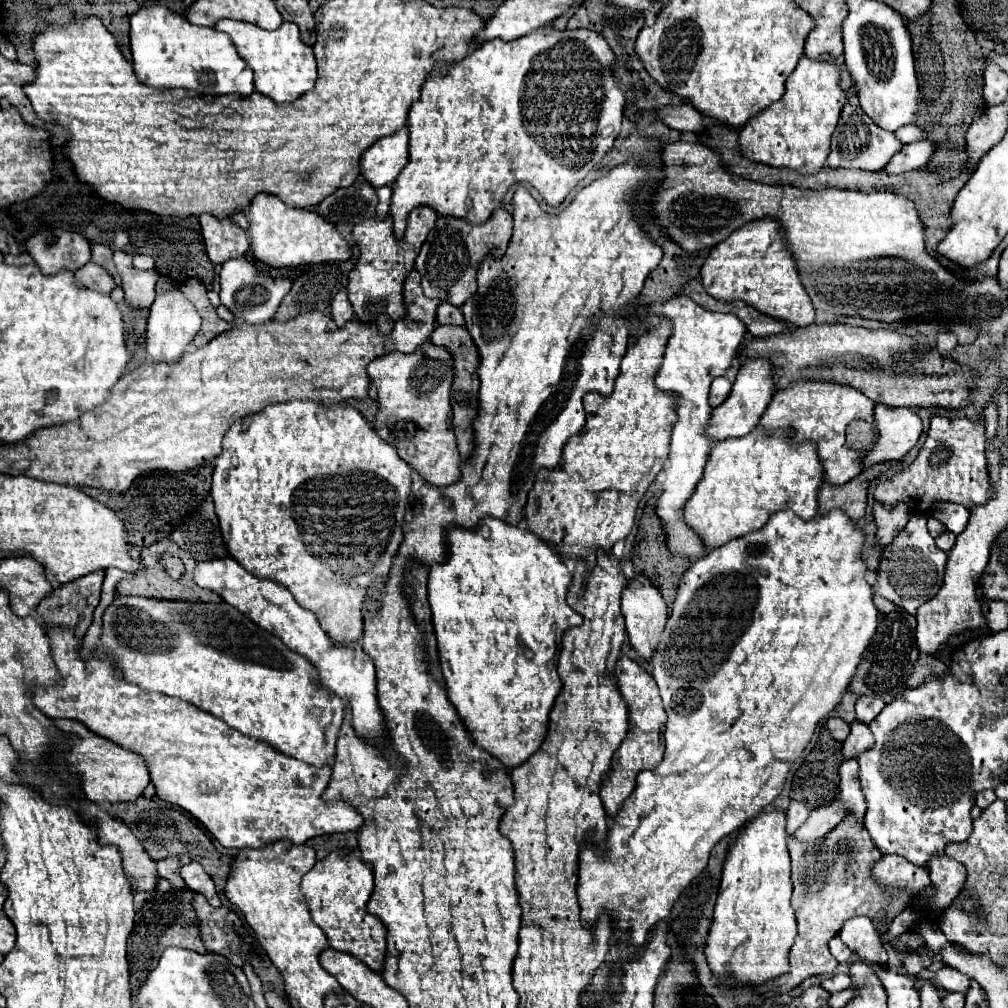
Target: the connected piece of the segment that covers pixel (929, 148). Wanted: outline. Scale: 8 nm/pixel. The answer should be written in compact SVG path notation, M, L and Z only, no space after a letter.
M918 140L918 142L906 144L902 148L902 152L898 152L894 156L894 160L890 160L890 164L888 164L888 168L884 168L884 172L902 174L902 172L908 172L914 168L922 168L930 160L930 156L936 152L936 148L938 148L938 144L932 140Z

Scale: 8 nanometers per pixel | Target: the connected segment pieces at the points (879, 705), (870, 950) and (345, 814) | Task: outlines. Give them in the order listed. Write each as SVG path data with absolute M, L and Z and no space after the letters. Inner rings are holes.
M860 696L856 702L856 720L862 724L870 724L884 708L884 702L880 698Z
M852 918L847 920L839 932L841 940L854 950L862 960L874 964L886 964L888 952L880 940L870 918Z
M52 630L48 632L48 638L52 634L52 640L50 640L50 646L52 646L52 656L54 656L54 662L62 674L62 688L60 686L54 686L54 688L46 688L46 690L34 690L32 696L34 696L34 704L38 710L42 710L46 716L50 718L66 718L66 720L78 720L82 722L88 730L96 732L98 736L104 736L124 748L130 748L132 752L144 756L144 760L148 762L148 768L150 768L150 776L152 776L152 784L156 786L156 794L166 800L166 802L172 802L184 810L188 810L194 818L198 818L206 828L208 832L226 848L262 848L266 844L272 844L272 842L278 842L278 840L292 840L294 844L304 844L306 840L314 838L314 836L322 836L322 834L344 834L344 832L354 832L362 826L362 814L356 810L356 806L350 802L350 800L324 800L322 794L327 788L329 783L332 769L329 765L322 767L316 767L312 764L306 764L302 760L296 760L292 756L286 756L282 752L276 752L276 748L272 748L268 742L262 742L262 740L256 740L256 738L250 738L250 736L244 736L242 732L230 728L228 724L224 724L220 718L212 716L210 712L204 712L200 708L196 708L194 704L190 702L184 702L184 700L178 700L178 698L172 698L172 696L166 696L166 694L158 694L158 692L144 692L140 686L136 684L128 684L122 680L122 676L114 670L114 666L102 658L98 652L92 652L90 660L82 660L80 656L80 642L76 640L74 632L70 630Z

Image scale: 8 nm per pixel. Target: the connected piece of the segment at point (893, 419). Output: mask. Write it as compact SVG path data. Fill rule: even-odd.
M876 404L874 418L878 426L878 442L864 458L864 466L886 460L902 460L916 446L922 434L922 420L912 408Z

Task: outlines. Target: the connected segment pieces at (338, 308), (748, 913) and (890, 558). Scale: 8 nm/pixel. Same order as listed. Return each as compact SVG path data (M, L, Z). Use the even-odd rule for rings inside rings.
M340 288L340 292L334 296L332 300L332 316L336 320L338 326L342 326L344 322L348 322L352 316L354 316L354 310L352 310L352 304L348 302L348 292L346 288Z
M772 808L760 812L756 820L750 820L730 844L722 868L714 920L706 940L706 956L714 976L734 976L738 984L760 984L788 972L788 950L796 936L796 920L794 920L794 910L790 906L792 878L790 878L790 854L786 842L788 842L786 812Z
M912 514L906 528L894 538L892 544L884 548L878 582L874 586L876 594L884 596L896 606L902 606L910 614L916 614L916 608L938 592L942 586L942 572L946 568L946 552L936 546L926 528L926 520L928 518L924 514Z

